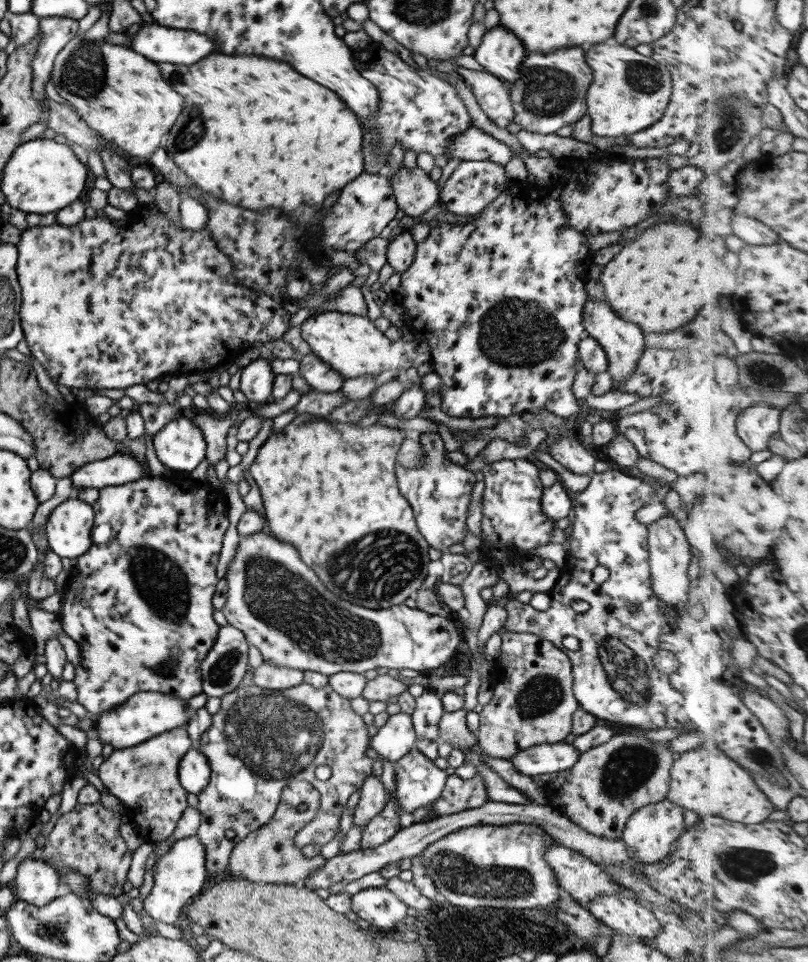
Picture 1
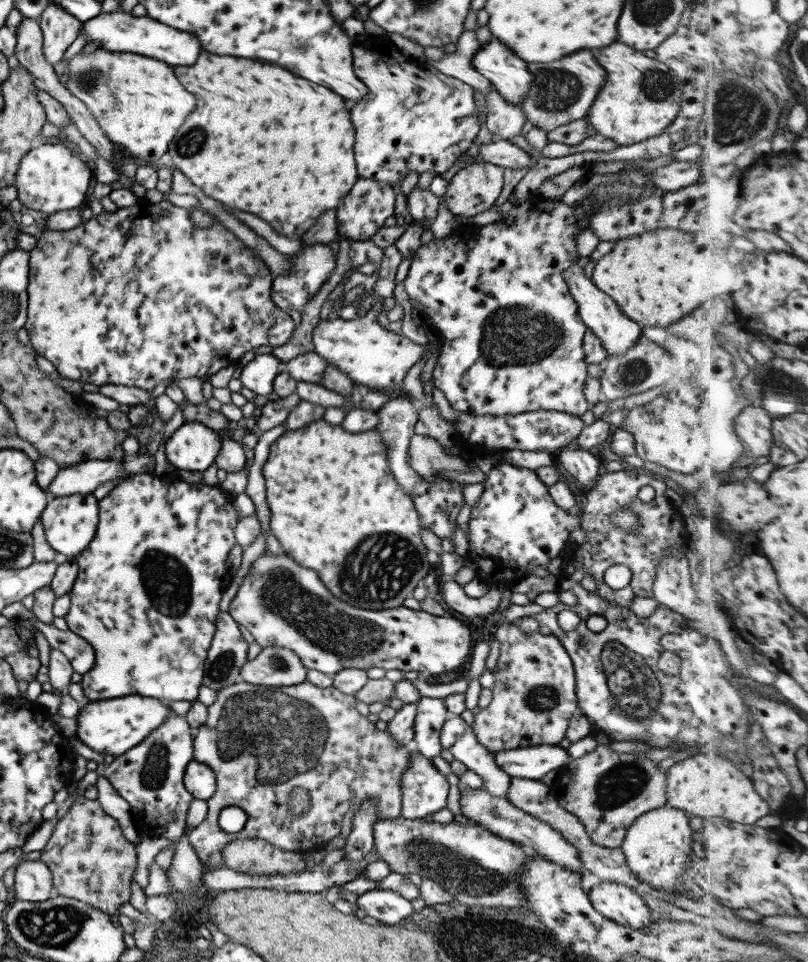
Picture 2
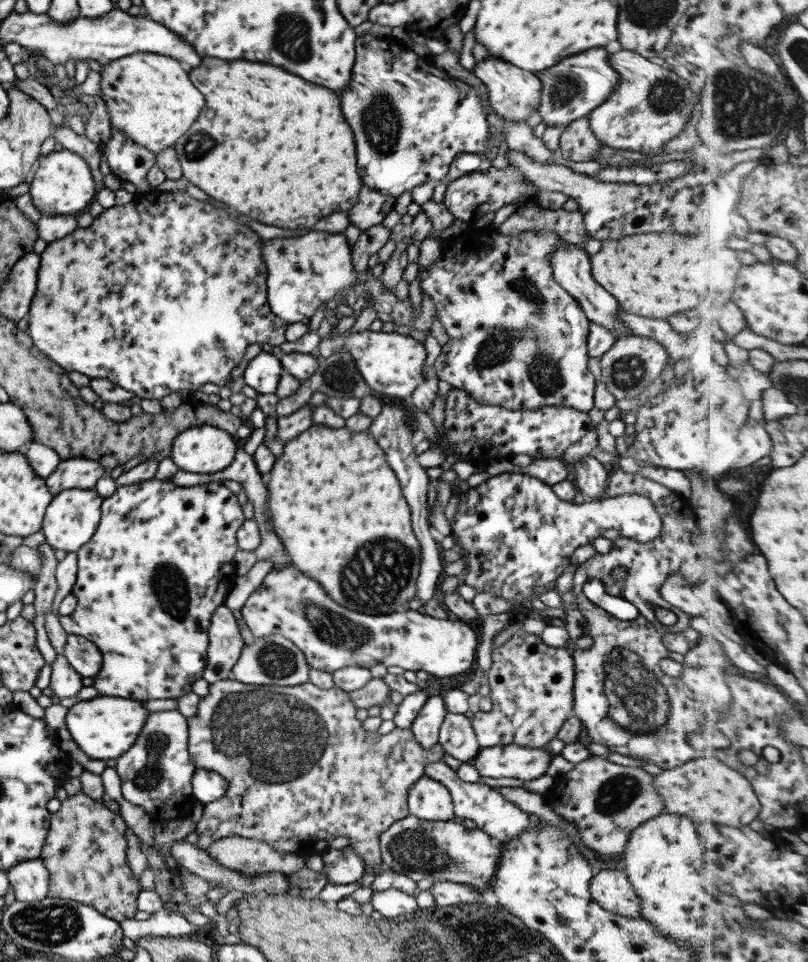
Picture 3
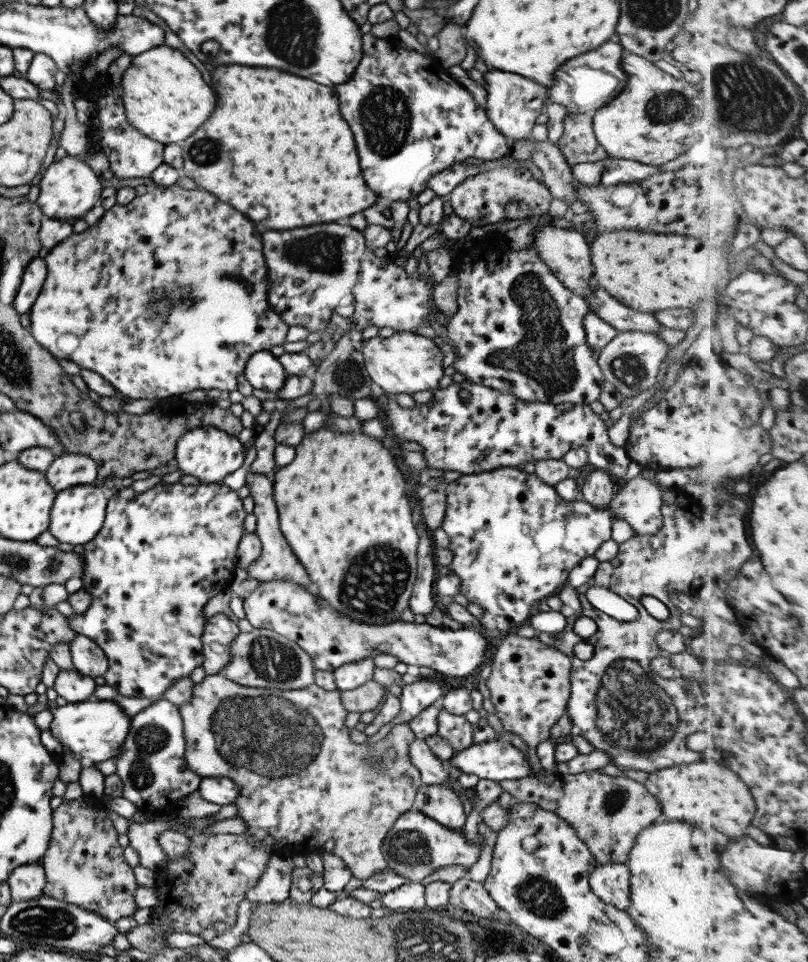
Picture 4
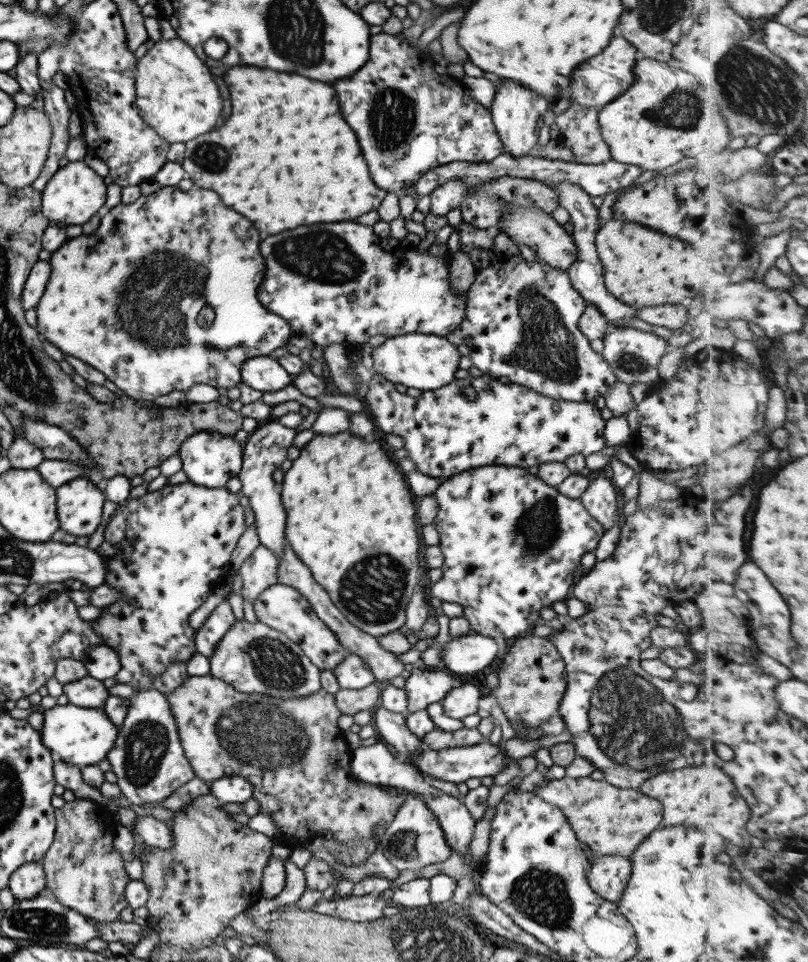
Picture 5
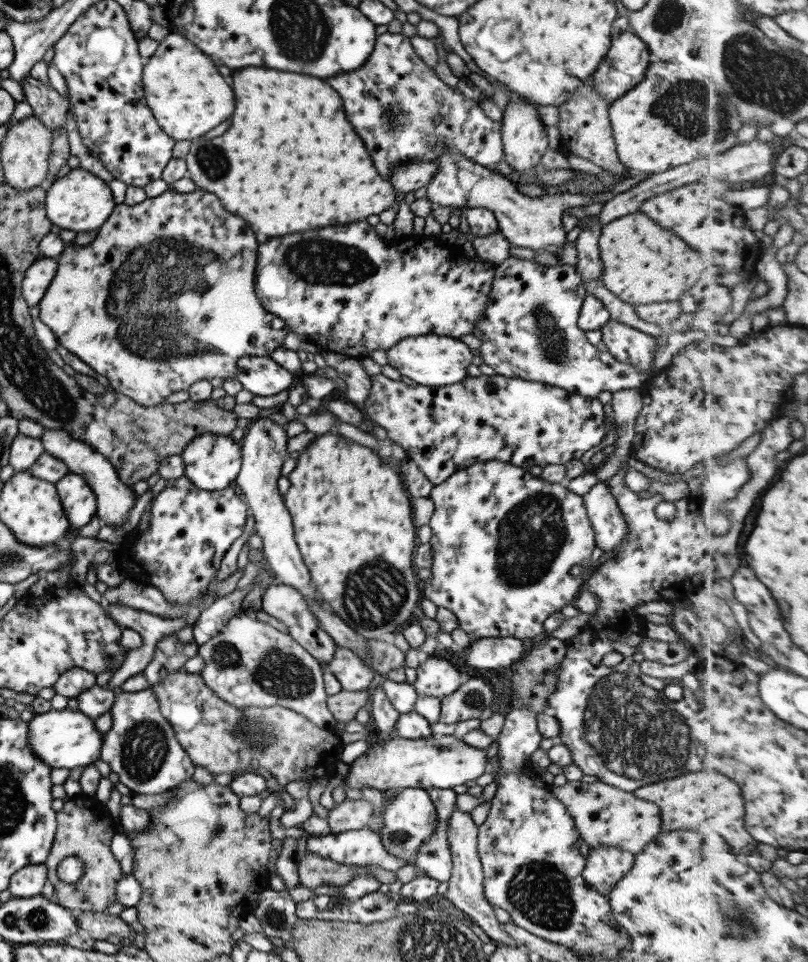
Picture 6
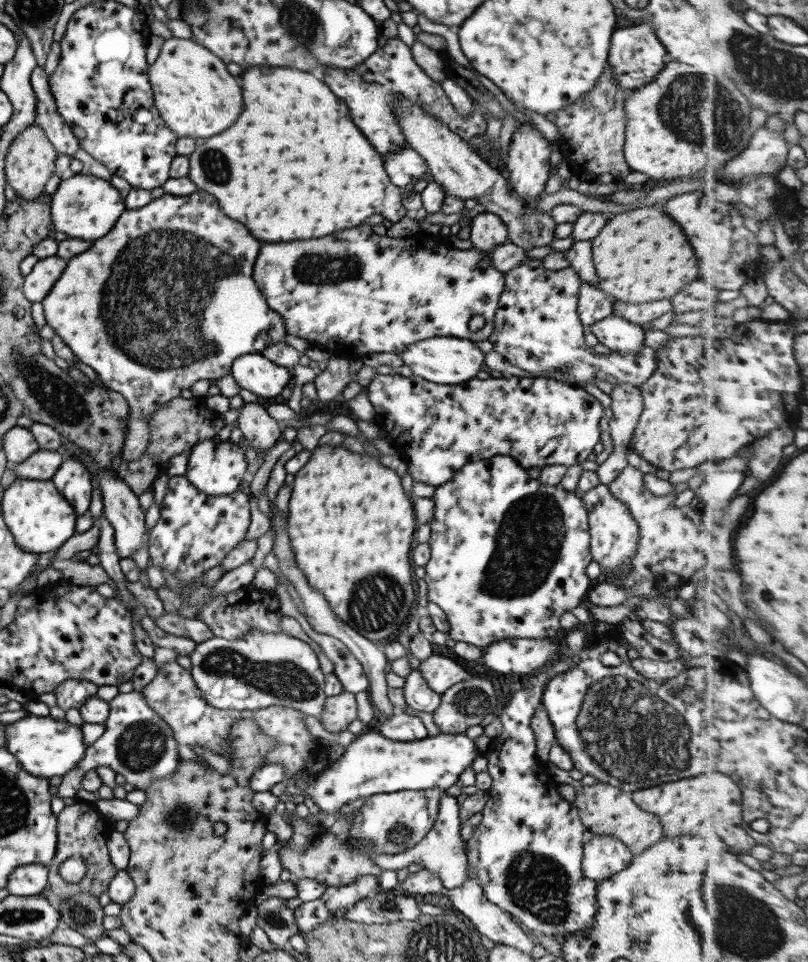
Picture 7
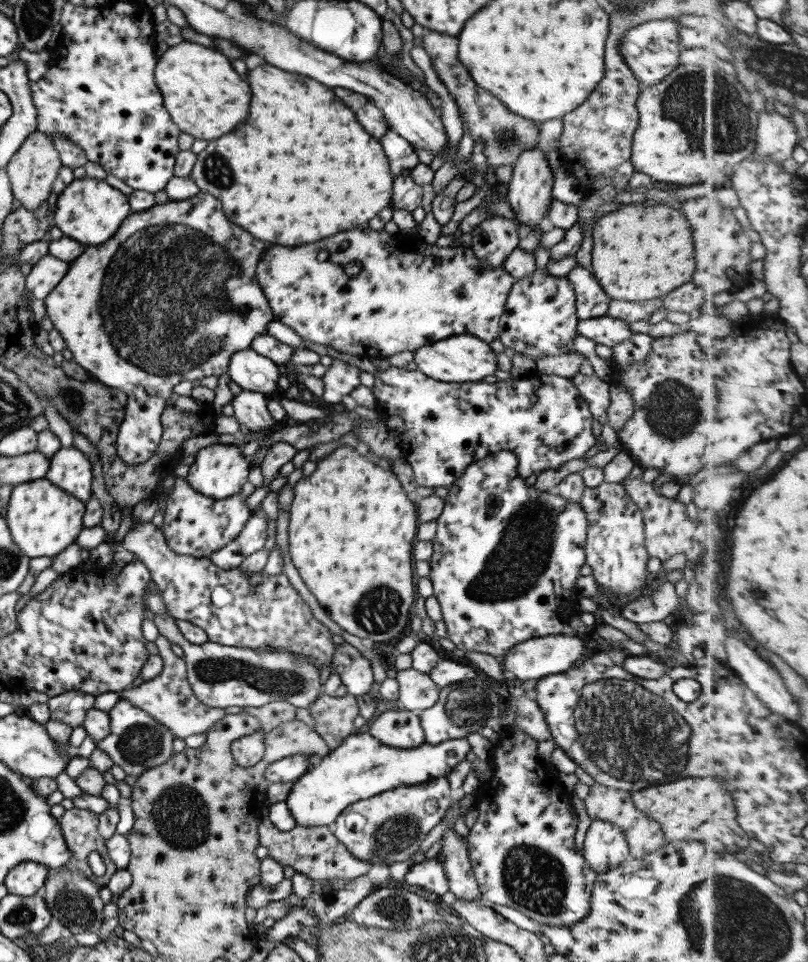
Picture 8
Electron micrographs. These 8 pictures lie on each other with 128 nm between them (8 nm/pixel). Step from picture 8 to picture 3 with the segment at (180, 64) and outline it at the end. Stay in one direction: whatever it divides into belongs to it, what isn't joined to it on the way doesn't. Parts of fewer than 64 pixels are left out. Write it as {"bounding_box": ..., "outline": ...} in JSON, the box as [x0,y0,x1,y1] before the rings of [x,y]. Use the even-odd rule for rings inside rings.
{"bounding_box":[98,52,203,155],"outline":[[[151,52],[133,53],[110,60],[101,65],[98,72],[101,75],[99,97],[105,104],[105,110],[109,116],[109,127],[116,128],[118,132],[130,138],[132,144],[144,146],[155,155],[164,148],[172,146],[175,140],[191,126],[199,110],[203,108],[203,96],[191,86],[191,82],[187,80],[187,74],[181,70],[179,62],[174,58]]]}

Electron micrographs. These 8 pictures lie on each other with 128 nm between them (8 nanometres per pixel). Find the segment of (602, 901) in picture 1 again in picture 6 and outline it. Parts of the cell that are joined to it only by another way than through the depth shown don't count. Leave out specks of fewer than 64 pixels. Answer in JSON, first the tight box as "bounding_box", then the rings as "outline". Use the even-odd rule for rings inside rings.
{"bounding_box":[582,847,634,894],"outline":[[[617,847],[588,848],[582,878],[591,889],[607,894],[634,864],[634,854]]]}

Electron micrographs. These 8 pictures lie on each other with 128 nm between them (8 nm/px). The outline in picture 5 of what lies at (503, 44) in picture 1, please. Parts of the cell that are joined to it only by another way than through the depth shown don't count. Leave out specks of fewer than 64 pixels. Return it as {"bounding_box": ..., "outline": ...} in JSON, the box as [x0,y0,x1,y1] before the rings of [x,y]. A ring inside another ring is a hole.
{"bounding_box":[488,79,546,157],"outline":[[[501,79],[499,88],[496,88],[493,100],[488,106],[488,112],[505,153],[514,157],[527,155],[527,152],[537,142],[538,128],[545,110],[546,103],[541,102],[541,96],[535,91],[516,82]]]}

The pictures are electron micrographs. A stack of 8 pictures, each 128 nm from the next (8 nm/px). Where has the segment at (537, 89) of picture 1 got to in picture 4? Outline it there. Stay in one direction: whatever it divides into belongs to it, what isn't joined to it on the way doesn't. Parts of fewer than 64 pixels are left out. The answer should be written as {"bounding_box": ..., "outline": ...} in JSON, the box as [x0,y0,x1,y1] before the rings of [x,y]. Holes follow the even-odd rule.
{"bounding_box":[546,38,626,116],"outline":[[[615,38],[601,44],[597,50],[589,50],[563,62],[553,72],[552,85],[547,88],[546,102],[555,102],[565,108],[565,116],[594,112],[613,100],[625,86],[626,76],[620,67],[621,55],[624,52]]]}

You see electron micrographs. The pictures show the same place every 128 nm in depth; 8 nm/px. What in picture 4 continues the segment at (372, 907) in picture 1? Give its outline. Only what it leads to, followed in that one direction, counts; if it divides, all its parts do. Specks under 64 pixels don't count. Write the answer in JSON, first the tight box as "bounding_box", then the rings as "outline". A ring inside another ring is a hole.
{"bounding_box":[380,882,424,912],"outline":[[[407,882],[380,895],[383,909],[388,912],[406,912],[424,907],[424,886],[421,882]]]}

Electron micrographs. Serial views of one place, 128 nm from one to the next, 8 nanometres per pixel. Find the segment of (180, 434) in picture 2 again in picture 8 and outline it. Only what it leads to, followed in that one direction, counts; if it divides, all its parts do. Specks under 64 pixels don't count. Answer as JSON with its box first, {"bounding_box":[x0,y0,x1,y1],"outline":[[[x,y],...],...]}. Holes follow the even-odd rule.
{"bounding_box":[184,443,251,499],"outline":[[[214,443],[199,449],[195,453],[193,463],[189,465],[188,472],[184,476],[193,490],[204,494],[206,497],[222,499],[240,493],[241,486],[247,482],[247,474],[251,464],[242,456],[242,449],[237,445],[224,445]]]}

